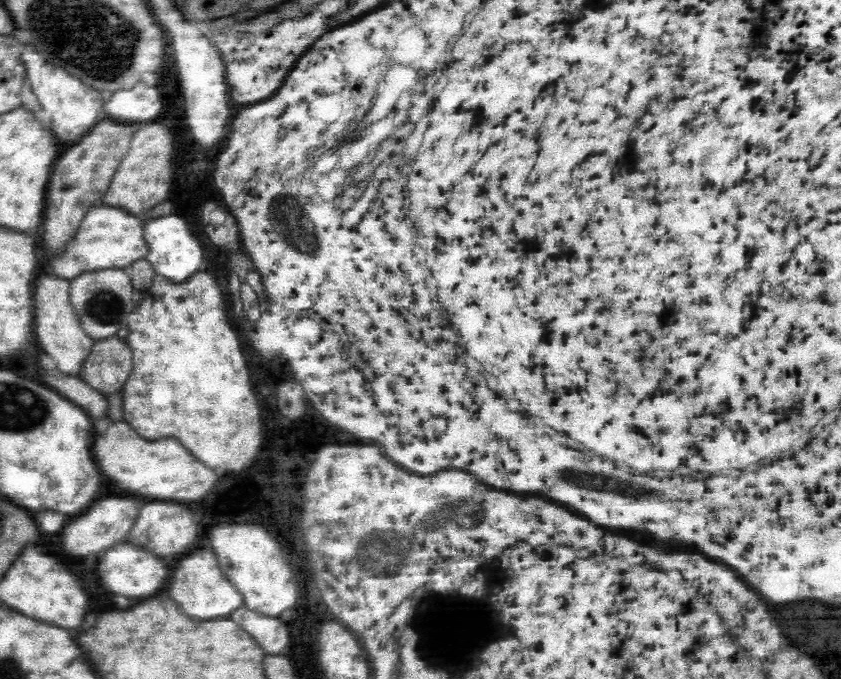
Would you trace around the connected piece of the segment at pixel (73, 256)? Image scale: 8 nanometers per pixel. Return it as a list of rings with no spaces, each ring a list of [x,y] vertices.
[[[98,204],[100,208],[90,208],[85,214],[81,225],[78,227],[72,240],[68,242],[65,250],[60,255],[52,254],[50,264],[52,268],[48,270],[50,274],[64,280],[72,280],[84,272],[98,272],[106,268],[128,268],[136,260],[145,258],[149,251],[149,245],[146,244],[145,238],[142,238],[142,224],[136,216],[126,212],[122,208],[108,208],[109,205]]]

